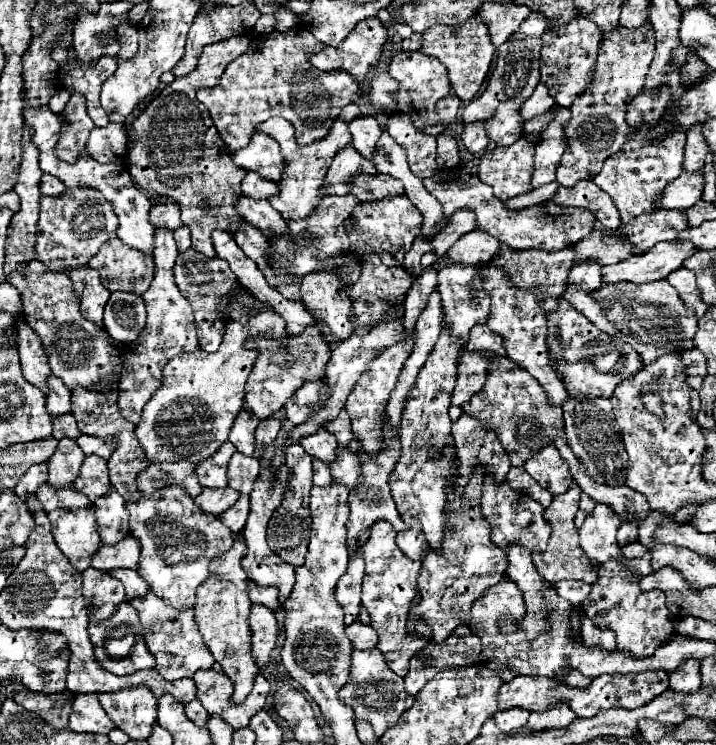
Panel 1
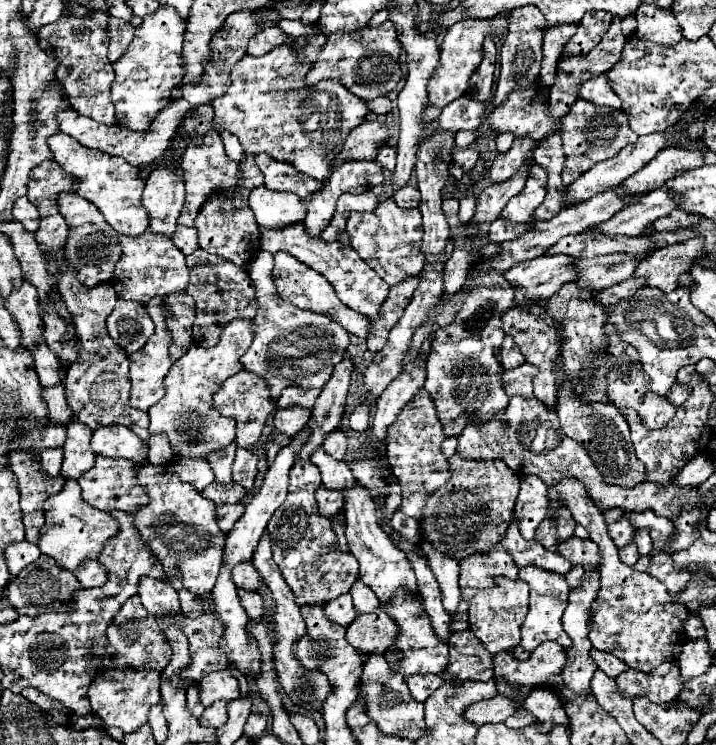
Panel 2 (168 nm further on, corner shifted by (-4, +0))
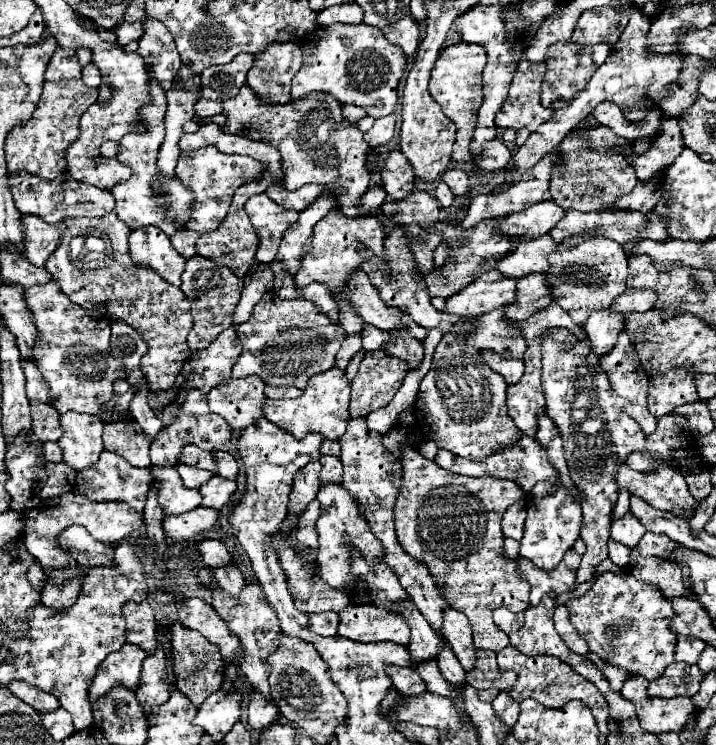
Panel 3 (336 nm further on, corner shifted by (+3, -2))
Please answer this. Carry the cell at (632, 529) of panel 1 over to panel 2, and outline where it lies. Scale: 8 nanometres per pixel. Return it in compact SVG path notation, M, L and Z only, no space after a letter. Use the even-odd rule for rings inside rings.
M634 531L634 539L632 539L634 543L636 543L636 547L638 547L638 551L640 551L640 555L648 555L650 551L652 551L652 539L650 539L650 535L648 535L648 531Z

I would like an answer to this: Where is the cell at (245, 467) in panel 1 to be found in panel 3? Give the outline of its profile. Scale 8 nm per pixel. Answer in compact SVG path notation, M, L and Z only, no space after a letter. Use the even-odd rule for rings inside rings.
M213 451L213 457L217 461L217 475L219 477L225 477L225 479L235 479L237 477L237 471L239 471L239 465L235 461L235 457L231 453L225 453L225 451Z

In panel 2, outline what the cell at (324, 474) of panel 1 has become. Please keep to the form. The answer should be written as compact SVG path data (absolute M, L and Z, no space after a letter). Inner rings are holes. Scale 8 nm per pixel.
M318 487L316 501L318 501L318 509L324 517L338 513L344 505L344 497L338 495L338 491L326 491L326 487Z

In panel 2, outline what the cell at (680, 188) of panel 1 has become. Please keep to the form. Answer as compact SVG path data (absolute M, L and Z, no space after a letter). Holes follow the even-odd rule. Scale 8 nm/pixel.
M660 187L644 195L640 203L628 205L622 211L618 211L618 215L598 225L596 231L606 233L606 235L634 235L636 237L642 233L642 227L650 225L654 219L668 215L676 207L678 207L678 199L674 199L670 191L666 191L666 187Z

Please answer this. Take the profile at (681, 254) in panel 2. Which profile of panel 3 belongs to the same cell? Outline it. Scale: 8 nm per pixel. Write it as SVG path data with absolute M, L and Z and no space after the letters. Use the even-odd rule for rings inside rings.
M625 291L621 297L617 297L611 305L613 313L621 313L625 319L631 313L643 313L649 311L655 303L653 291Z

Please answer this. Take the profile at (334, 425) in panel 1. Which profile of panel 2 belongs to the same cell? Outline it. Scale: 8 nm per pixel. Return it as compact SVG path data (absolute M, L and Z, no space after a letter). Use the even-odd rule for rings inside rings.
M338 429L338 431L330 433L330 435L326 435L326 439L324 439L324 449L326 449L332 457L336 457L336 459L344 459L344 455L346 455L346 443L348 443L348 439L346 439L344 431Z

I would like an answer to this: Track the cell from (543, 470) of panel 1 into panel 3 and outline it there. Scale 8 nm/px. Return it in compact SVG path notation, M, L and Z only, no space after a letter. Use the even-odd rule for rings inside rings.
M603 573L597 577L593 587L581 597L569 599L565 603L573 627L587 639L589 649L597 653L603 661L615 667L623 667L633 675L643 675L647 681L655 681L673 663L673 633L671 633L671 599L663 597L655 585L637 581L631 573Z

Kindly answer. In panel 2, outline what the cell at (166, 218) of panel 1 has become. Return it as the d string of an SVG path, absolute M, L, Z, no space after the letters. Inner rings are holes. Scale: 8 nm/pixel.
M210 131L204 137L204 143L200 147L196 145L188 145L184 157L182 157L182 169L184 169L184 181L186 181L186 201L182 207L182 215L178 217L180 225L194 225L194 219L204 203L204 199L212 193L212 191L232 191L238 179L238 163L230 161L224 153L224 145L222 145L222 137L218 135L218 131Z

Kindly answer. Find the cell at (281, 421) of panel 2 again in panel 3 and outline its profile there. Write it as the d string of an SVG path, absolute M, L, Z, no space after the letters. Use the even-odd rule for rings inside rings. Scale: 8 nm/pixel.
M329 369L325 373L317 373L309 379L303 395L297 399L267 399L263 403L263 415L275 423L279 429L291 433L293 437L303 439L307 433L319 433L325 439L337 441L349 423L349 381L345 377L345 369Z

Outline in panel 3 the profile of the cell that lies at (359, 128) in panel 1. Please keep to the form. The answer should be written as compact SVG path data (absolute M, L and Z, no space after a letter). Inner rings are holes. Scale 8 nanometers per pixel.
M399 151L389 153L387 163L381 169L381 179L383 189L393 201L401 201L415 191L415 173L407 157L403 157L403 153Z

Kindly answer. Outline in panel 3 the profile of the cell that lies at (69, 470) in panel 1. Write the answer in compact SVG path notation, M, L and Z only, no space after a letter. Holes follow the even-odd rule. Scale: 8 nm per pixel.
M67 411L61 415L63 437L57 441L63 449L63 461L73 469L85 469L99 461L103 451L103 421L97 415Z

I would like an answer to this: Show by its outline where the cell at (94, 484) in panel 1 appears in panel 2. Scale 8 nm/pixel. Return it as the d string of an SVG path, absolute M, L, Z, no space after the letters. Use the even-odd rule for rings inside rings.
M98 455L96 463L92 469L88 469L80 479L78 485L82 487L82 497L86 503L90 503L96 509L102 511L112 511L112 509L122 509L126 513L134 513L140 505L148 503L148 497L144 489L136 481L136 473L132 471L134 463L128 459L108 459Z

